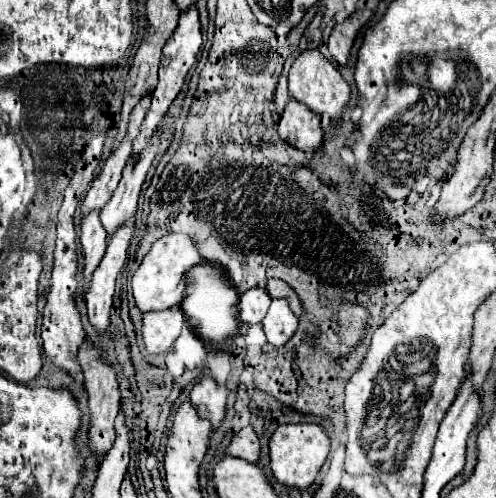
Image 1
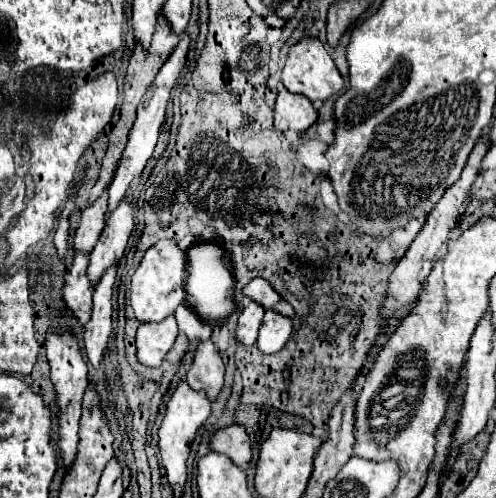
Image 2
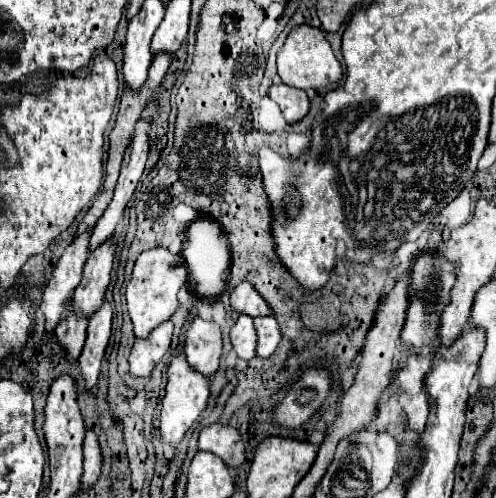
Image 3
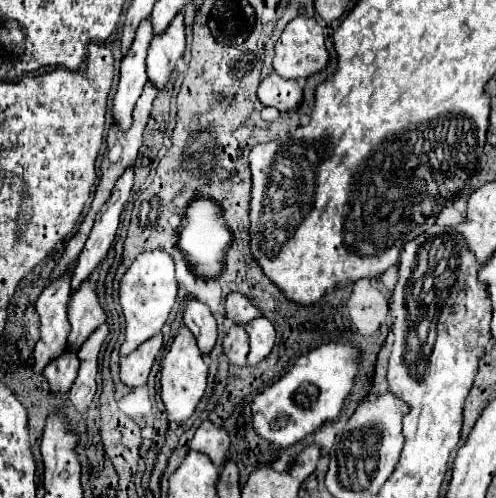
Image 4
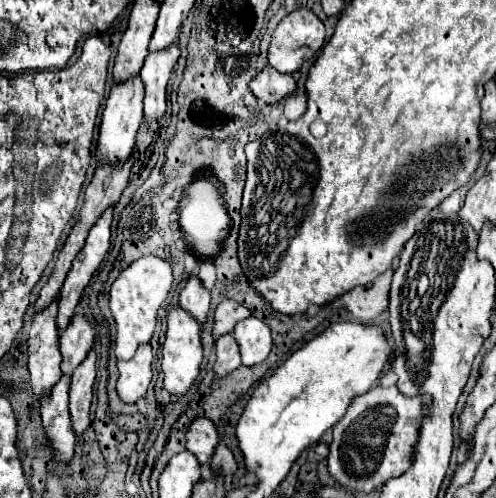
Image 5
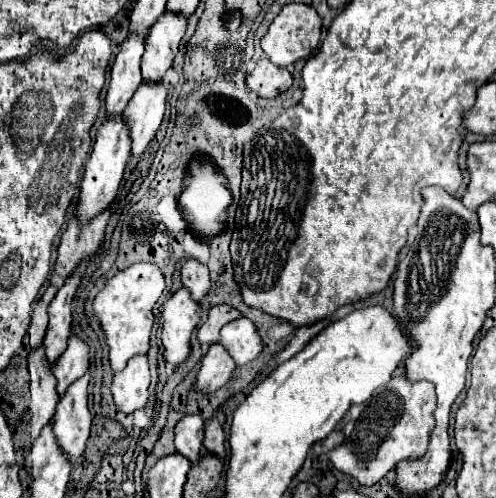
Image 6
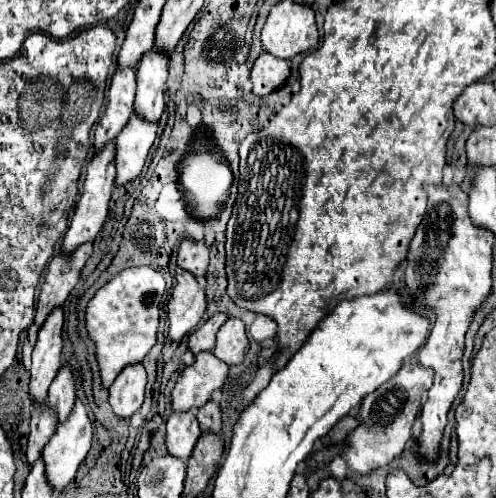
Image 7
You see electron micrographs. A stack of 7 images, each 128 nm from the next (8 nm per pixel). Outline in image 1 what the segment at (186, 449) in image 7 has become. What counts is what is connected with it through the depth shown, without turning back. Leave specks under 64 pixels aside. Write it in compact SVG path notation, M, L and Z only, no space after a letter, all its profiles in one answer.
M246 426L242 430L238 430L228 448L226 448L226 454L228 456L236 456L236 458L242 458L242 460L248 460L252 464L258 462L258 456L260 456L260 442L258 442L258 436L254 434L252 426Z

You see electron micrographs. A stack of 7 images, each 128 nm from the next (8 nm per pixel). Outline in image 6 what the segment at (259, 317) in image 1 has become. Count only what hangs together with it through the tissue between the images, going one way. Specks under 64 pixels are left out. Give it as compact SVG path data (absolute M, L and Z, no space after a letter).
M212 344L204 354L204 358L200 360L200 370L192 390L216 392L230 380L234 368L236 364L232 358L228 358L228 352L224 352L222 344Z

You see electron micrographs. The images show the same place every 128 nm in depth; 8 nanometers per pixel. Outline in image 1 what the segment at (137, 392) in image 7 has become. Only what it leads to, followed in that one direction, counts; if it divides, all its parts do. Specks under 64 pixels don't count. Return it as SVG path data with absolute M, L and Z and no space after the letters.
M180 310L148 312L142 318L144 350L148 354L164 354L180 336L184 326L184 314Z

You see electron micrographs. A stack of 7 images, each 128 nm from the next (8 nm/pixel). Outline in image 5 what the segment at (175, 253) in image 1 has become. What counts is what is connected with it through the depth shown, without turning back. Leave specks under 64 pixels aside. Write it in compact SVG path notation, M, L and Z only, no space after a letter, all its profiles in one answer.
M144 256L132 262L126 270L120 272L120 276L114 280L110 288L110 312L116 322L116 358L118 360L130 360L140 344L148 344L154 326L156 326L156 314L160 304L166 300L168 290L172 286L172 270L170 264L164 262L158 256Z

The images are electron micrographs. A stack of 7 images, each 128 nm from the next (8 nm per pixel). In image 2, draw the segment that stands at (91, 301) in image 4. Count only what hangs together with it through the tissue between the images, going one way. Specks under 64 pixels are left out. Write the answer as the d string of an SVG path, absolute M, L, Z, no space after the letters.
M124 198L120 202L120 208L116 208L116 212L112 212L110 220L106 222L98 244L94 246L92 254L90 254L90 266L86 270L86 276L90 280L90 286L94 288L102 274L112 268L116 264L116 260L120 260L124 256L124 248L128 244L130 232L134 228L134 208L132 202L128 198Z

